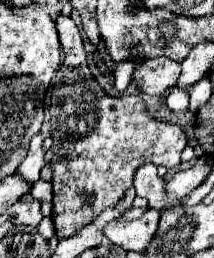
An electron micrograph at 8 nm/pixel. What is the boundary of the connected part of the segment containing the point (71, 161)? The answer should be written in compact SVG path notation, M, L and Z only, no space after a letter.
M57 17L57 31L59 31L59 41L65 53L65 59L61 67L57 69L53 81L51 81L51 137L55 141L51 153L53 153L53 225L57 237L71 237L95 217L107 209L117 205L125 191L133 185L133 175L135 171L145 165L163 165L163 167L179 167L181 163L181 153L185 149L185 135L179 125L167 123L167 121L157 121L149 115L145 103L139 99L139 95L123 95L123 97L109 97L99 83L93 79L87 59L85 59L85 49L81 43L81 33L77 25L73 23L71 17Z

